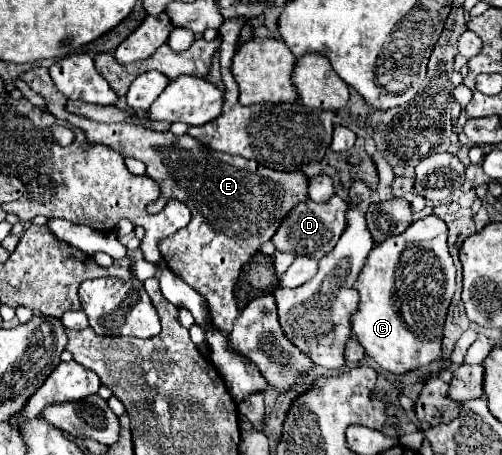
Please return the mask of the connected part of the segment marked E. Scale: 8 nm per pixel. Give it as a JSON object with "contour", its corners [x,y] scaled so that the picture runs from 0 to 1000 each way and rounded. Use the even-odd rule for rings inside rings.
{"contour":[[[64,149],[44,176],[96,224],[96,237],[112,259],[163,281],[175,312],[211,316],[247,347],[287,356],[291,387],[299,387],[323,418],[319,440],[303,448],[307,462],[319,462],[335,440],[359,440],[378,457],[378,492],[339,523],[327,523],[319,532],[319,554],[335,589],[410,655],[422,721],[458,730],[474,695],[466,629],[478,611],[482,585],[550,514],[566,475],[574,475],[590,448],[614,440],[614,387],[606,378],[538,374],[510,352],[426,334],[371,295],[347,299],[339,290],[307,290],[255,268],[203,273],[135,251],[124,237],[131,215],[108,189],[96,149]]]}

